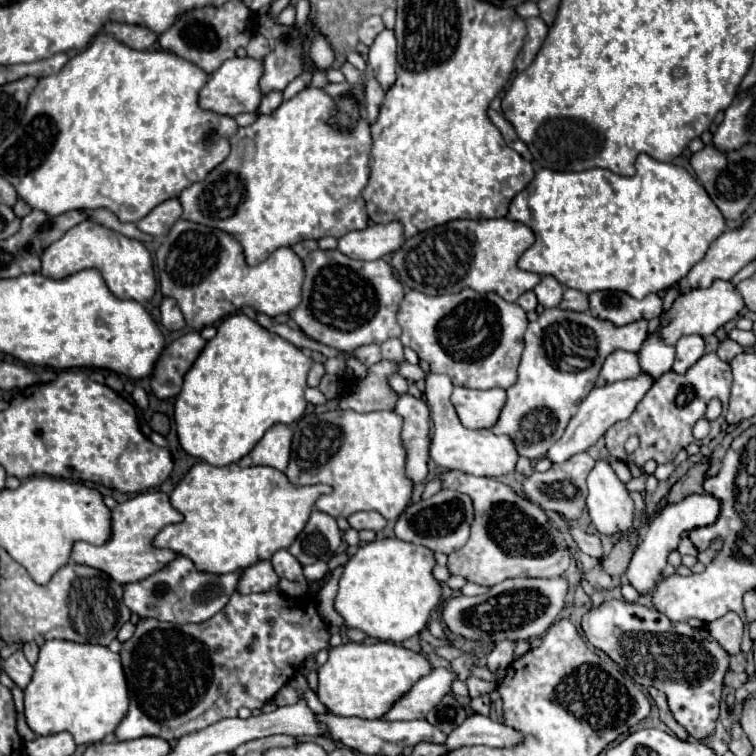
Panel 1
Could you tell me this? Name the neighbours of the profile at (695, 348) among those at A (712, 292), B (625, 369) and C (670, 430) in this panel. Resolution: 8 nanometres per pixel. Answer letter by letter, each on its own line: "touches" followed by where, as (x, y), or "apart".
A: touches (688, 335)
B: apart
C: touches (689, 367)

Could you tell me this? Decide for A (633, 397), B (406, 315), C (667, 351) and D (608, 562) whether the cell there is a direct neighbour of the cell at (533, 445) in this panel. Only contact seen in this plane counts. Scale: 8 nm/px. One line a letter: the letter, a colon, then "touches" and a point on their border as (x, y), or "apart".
A: touches (567, 421)
B: touches (520, 358)
C: touches (642, 344)
D: apart

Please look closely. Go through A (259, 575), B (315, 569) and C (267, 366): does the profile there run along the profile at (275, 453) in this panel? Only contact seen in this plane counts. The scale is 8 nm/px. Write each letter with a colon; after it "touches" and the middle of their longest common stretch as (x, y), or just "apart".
A: apart
B: apart
C: touches (262, 437)

